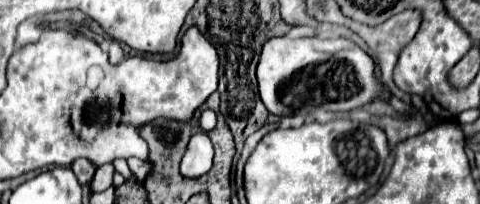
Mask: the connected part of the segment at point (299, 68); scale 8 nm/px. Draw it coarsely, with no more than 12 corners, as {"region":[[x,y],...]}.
{"region":[[277,37],[257,65],[267,111],[351,111],[379,93],[347,39]]}

